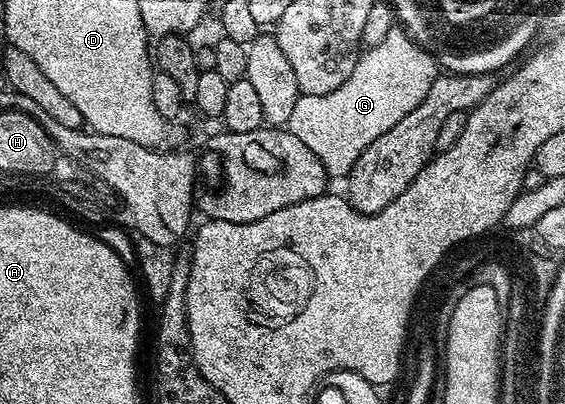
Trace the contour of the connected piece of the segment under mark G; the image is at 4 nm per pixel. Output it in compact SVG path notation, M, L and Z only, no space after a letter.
M360 55L349 80L325 96L300 94L293 116L289 116L286 129L290 130L327 170L332 179L346 179L353 164L377 136L382 136L417 108L427 98L428 82L393 82L393 70L375 70L375 58Z

